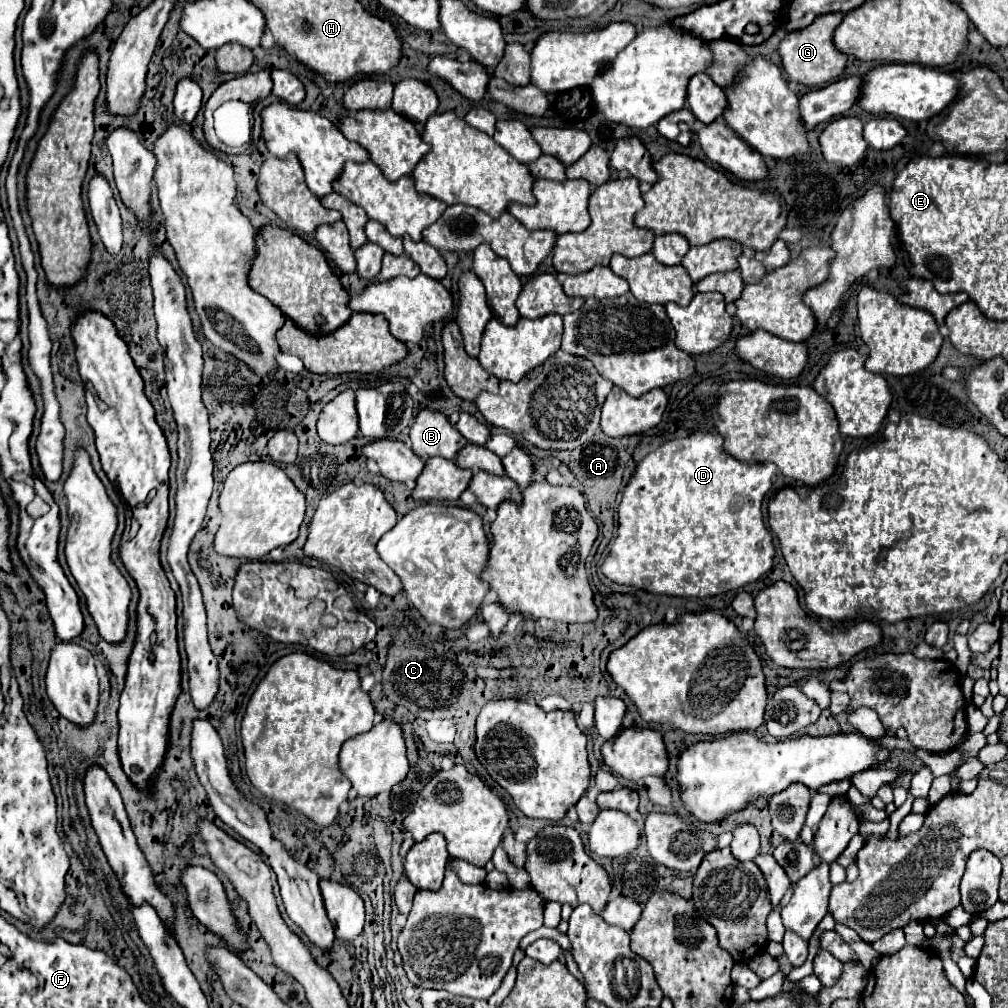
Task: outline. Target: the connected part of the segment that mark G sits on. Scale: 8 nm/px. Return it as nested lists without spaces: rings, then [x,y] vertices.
[[[843,13],[819,15],[819,17],[815,17],[815,21],[811,25],[807,25],[801,31],[789,33],[779,43],[779,55],[783,61],[785,73],[791,81],[821,87],[821,85],[827,85],[829,81],[835,81],[843,73],[843,69],[847,65],[847,55],[841,53],[833,43],[833,33],[841,21],[843,21]]]

